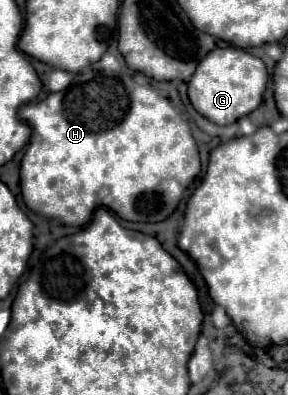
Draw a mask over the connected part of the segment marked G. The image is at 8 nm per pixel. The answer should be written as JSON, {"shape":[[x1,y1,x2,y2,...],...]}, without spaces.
{"shape":[[233,46,215,48,199,62,199,68,191,76,189,100,193,108,207,120,215,124,233,124,261,104,265,86,267,86,267,68,257,56]]}

